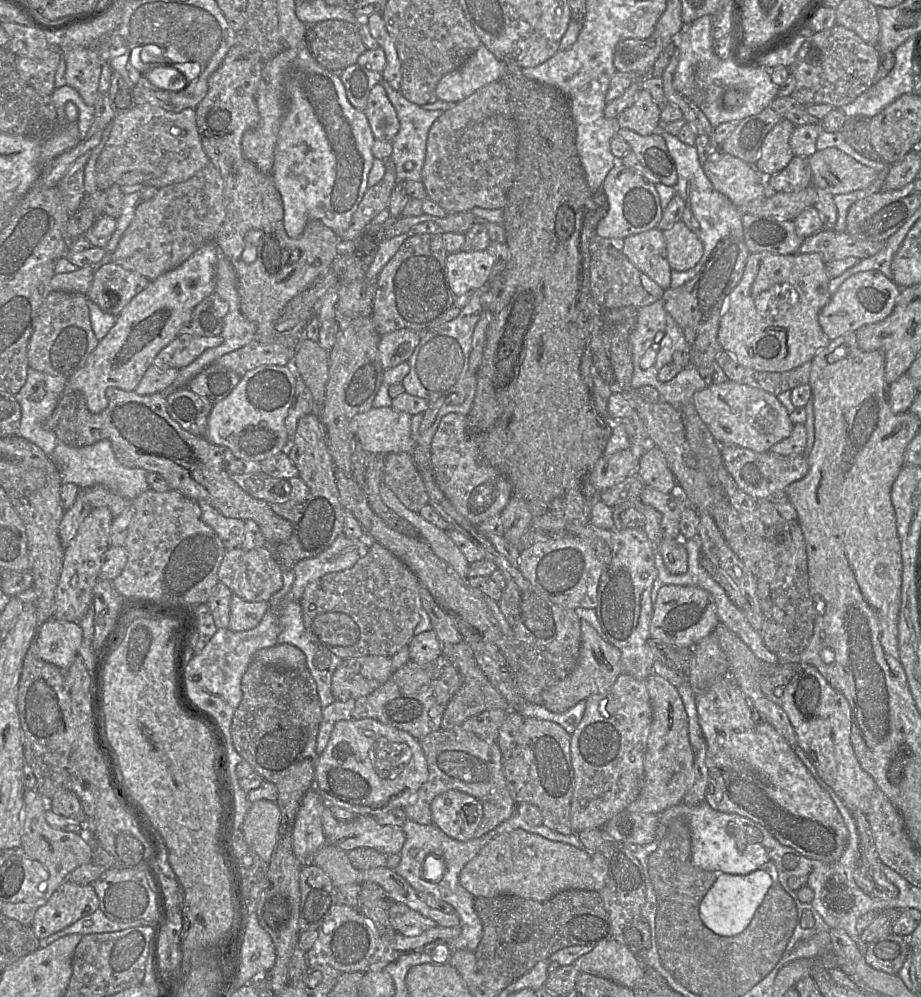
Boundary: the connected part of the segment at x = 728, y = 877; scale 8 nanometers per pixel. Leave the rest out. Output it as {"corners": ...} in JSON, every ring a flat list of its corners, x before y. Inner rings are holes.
{"corners":[[759,868,746,875,721,873,699,906,704,925,721,936,735,936,750,924,763,895,774,888,774,880,768,870]]}

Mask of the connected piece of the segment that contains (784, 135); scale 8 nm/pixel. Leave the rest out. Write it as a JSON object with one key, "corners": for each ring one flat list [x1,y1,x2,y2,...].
{"corners":[[782,119,765,136,758,160,753,165,763,176,771,176,784,169,793,158,789,139,795,125]]}

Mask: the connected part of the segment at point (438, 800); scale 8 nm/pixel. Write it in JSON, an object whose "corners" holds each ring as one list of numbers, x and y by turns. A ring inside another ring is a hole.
{"corners":[[458,790,436,796,431,803,433,823,459,841,474,838,483,818,483,806,475,797]]}

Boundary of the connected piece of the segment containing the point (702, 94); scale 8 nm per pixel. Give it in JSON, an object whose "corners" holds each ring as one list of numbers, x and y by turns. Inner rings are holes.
{"corners":[[704,15,691,24,683,23,678,37,673,39,680,49,673,87,703,107,707,105,707,92,697,86,697,70,712,69,722,60,713,51,712,23,713,16,710,15]]}

